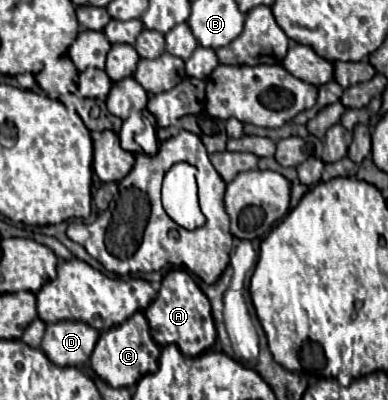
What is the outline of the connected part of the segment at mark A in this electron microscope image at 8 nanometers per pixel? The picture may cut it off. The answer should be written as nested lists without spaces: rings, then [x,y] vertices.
[[[172,270],[164,276],[156,300],[144,310],[144,314],[150,324],[150,334],[154,342],[158,342],[158,346],[176,344],[182,354],[200,356],[216,342],[216,328],[210,312],[210,302],[186,270]]]

